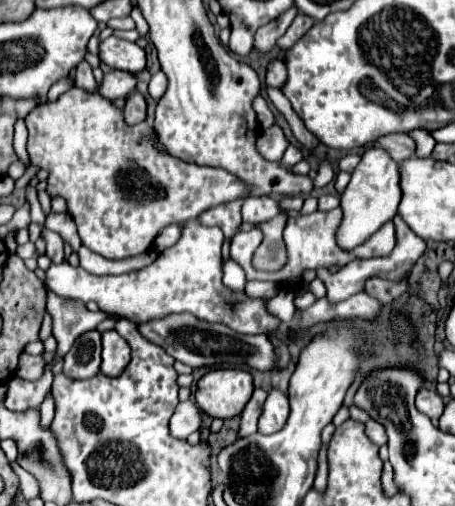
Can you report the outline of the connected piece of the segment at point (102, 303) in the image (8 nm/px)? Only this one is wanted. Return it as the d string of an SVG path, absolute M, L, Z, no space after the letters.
M198 219L194 221L186 221L182 225L182 235L180 241L172 247L168 247L166 251L162 251L154 263L138 269L138 271L130 271L130 273L122 273L122 275L90 275L86 271L82 271L80 267L70 267L68 263L60 263L60 265L50 265L50 269L46 271L46 289L56 293L58 297L68 297L68 299L80 299L84 303L88 301L96 301L100 311L110 313L114 317L126 317L138 325L154 321L154 319L164 319L172 313L192 313L194 317L208 321L208 323L220 323L226 325L230 329L234 329L236 333L264 333L264 335L274 335L278 331L280 319L274 317L268 309L266 309L266 301L268 299L260 299L260 297L248 297L244 291L234 291L232 293L232 301L228 301L228 287L222 283L222 245L224 242L224 234L219 227L204 227L198 225Z

